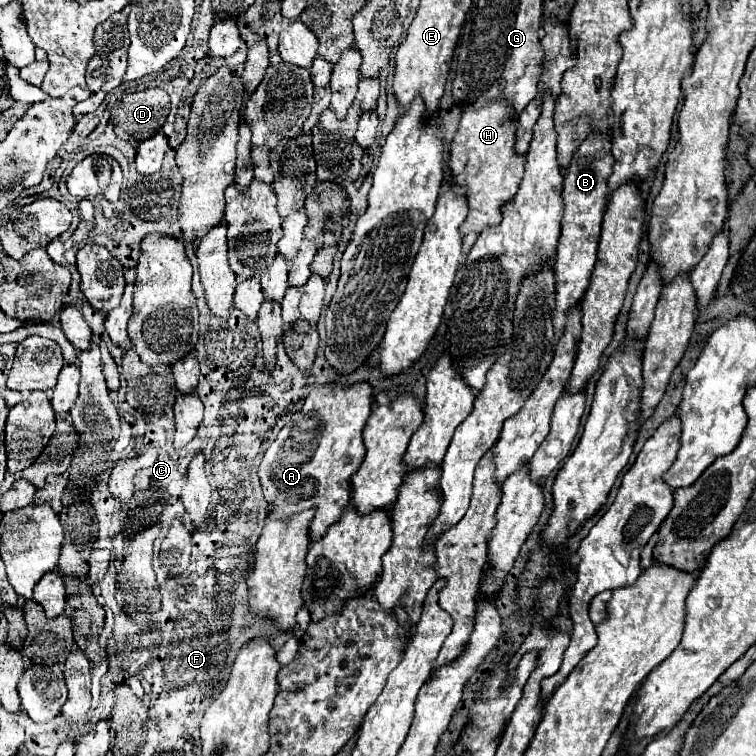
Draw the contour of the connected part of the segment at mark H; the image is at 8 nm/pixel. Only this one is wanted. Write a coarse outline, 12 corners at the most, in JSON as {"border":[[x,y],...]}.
{"border":[[509,109],[463,111],[449,171],[461,235],[501,223],[523,179]]}

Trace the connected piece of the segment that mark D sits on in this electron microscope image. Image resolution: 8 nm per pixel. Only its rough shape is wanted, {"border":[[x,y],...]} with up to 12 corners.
{"border":[[163,89],[121,93],[113,129],[123,141],[161,131],[169,115]]}

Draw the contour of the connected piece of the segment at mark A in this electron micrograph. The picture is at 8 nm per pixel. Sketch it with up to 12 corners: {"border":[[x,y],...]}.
{"border":[[371,385],[309,393],[257,471],[275,519],[351,501]]}

